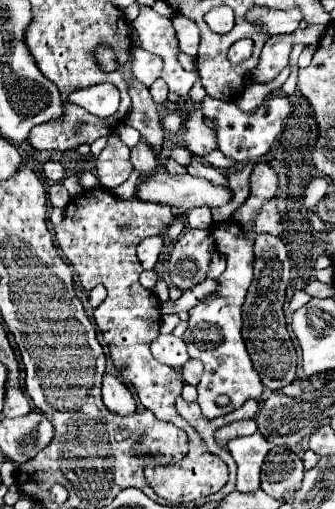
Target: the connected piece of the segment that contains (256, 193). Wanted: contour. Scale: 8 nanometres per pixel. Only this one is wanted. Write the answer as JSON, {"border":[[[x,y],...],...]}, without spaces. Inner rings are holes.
{"border":[[[259,162],[251,172],[251,196],[233,214],[233,220],[241,222],[241,228],[251,230],[253,214],[257,214],[261,204],[265,204],[269,198],[275,198],[277,188],[279,188],[279,182],[277,182],[275,170],[271,166],[267,166],[265,162]]]}

